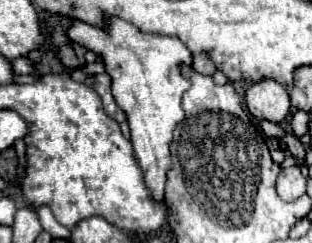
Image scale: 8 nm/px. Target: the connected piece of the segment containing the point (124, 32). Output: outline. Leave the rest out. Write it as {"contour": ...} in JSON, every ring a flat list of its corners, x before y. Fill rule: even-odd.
{"contour":[[106,18,106,24,108,30,100,30,86,22,74,20,68,34,70,40,102,56,106,72,112,76,114,100,128,116,134,154,144,172,146,186,150,186,156,200,162,200,166,172,172,166,172,156,170,156,172,134,178,122,184,120,184,110,180,106,180,100,182,94,190,88,190,80,186,80,184,74,180,72,180,64,190,66,192,52,184,42,180,42,174,36,146,34,120,18]]}

